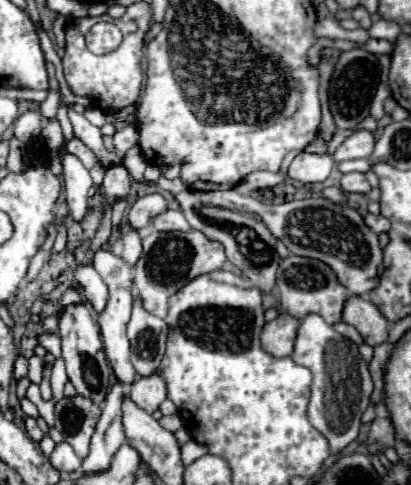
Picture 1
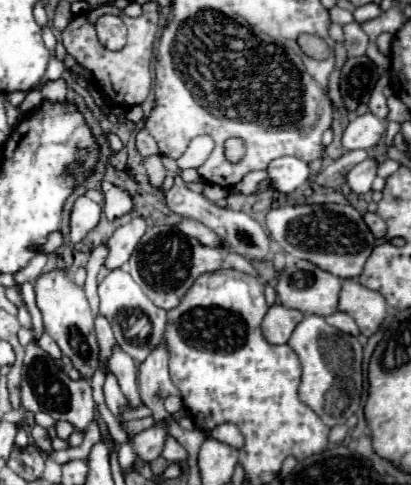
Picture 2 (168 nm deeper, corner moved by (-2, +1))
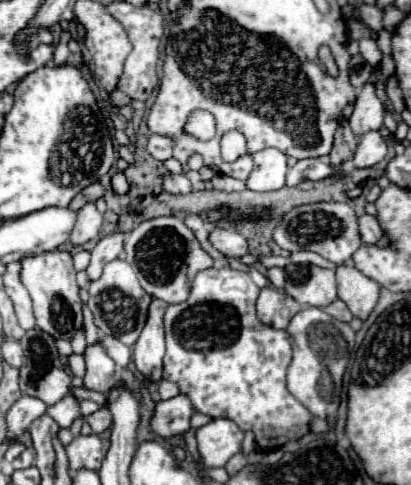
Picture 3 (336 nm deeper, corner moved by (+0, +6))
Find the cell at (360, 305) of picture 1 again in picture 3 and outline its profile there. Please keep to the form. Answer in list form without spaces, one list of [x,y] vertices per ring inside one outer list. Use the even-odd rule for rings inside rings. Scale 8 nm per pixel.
[[[344,263],[336,269],[336,281],[338,297],[348,305],[354,317],[360,317],[364,321],[378,303],[380,285],[366,277],[364,273],[360,273],[350,263]]]

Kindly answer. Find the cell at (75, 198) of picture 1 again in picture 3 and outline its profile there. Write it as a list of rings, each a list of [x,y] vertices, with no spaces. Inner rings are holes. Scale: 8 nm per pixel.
[[[86,203],[80,211],[78,211],[78,221],[74,225],[74,231],[70,235],[70,243],[74,245],[84,245],[90,239],[98,237],[102,227],[102,213],[96,209],[94,203]]]

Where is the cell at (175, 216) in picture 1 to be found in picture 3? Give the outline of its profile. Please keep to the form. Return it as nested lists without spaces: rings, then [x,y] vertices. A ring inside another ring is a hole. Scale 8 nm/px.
[[[214,227],[210,231],[210,241],[228,257],[242,257],[248,253],[248,241],[232,227]]]

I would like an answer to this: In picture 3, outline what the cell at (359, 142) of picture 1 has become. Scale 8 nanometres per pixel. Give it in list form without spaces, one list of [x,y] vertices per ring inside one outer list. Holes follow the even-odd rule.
[[[366,83],[354,103],[354,111],[348,119],[352,131],[360,137],[368,131],[378,131],[382,127],[384,111],[382,111],[382,101],[376,95],[374,83]]]

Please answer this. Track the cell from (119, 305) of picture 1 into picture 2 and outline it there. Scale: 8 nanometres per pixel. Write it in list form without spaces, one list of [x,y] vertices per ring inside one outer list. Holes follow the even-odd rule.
[[[118,344],[112,348],[112,356],[108,360],[108,368],[116,376],[116,380],[118,380],[120,388],[122,388],[124,396],[128,398],[130,406],[136,408],[140,404],[138,386],[136,386],[136,364]]]

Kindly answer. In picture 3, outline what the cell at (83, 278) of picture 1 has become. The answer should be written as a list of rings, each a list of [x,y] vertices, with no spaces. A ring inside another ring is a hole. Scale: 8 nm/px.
[[[102,337],[100,341],[102,341],[102,345],[106,345],[106,351],[116,361],[118,369],[122,369],[122,367],[128,365],[128,361],[130,361],[130,349],[122,341],[118,341],[116,337]]]

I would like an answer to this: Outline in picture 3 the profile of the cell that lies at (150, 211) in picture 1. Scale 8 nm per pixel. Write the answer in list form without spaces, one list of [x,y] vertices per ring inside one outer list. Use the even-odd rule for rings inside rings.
[[[114,233],[110,237],[104,237],[98,241],[98,245],[92,249],[92,259],[90,265],[86,267],[86,275],[90,281],[98,279],[102,275],[102,269],[106,263],[114,261],[118,253],[124,247],[124,233]]]

